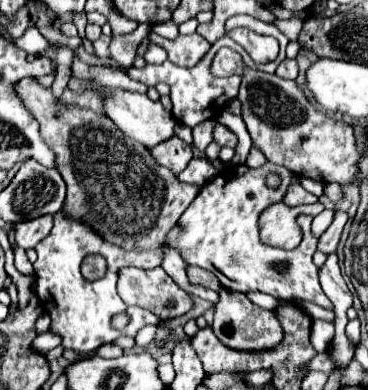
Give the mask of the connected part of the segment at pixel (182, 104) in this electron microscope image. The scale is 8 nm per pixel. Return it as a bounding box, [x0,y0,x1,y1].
[128,16,288,128]

